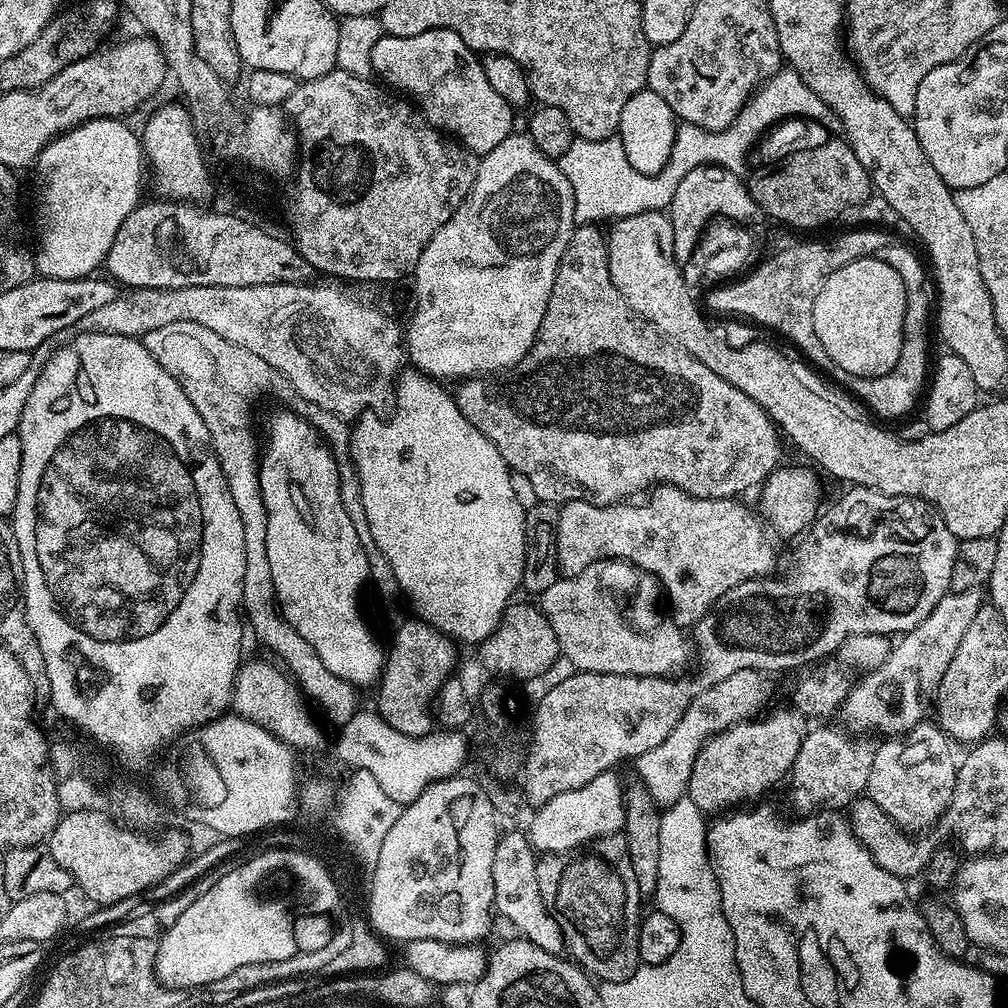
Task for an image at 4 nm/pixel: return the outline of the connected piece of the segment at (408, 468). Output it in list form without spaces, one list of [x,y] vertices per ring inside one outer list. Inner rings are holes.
[[[415,370],[401,371],[400,381],[397,379],[394,384],[394,401],[396,409],[392,417],[383,424],[376,414],[364,414],[355,421],[356,429],[352,432],[352,464],[356,467],[356,480],[362,498],[362,506],[366,510],[366,522],[370,526],[370,534],[374,534],[374,542],[378,542],[378,550],[390,562],[390,570],[394,570],[394,578],[400,584],[401,593],[410,603],[416,607],[415,615],[425,620],[431,628],[436,628],[445,636],[461,645],[483,644],[491,632],[500,624],[500,617],[504,615],[504,609],[508,607],[512,596],[521,587],[524,579],[524,551],[526,550],[526,534],[524,533],[524,514],[526,509],[518,504],[511,486],[513,471],[498,454],[494,442],[486,438],[474,425],[467,420],[458,410],[455,395],[448,392],[443,383],[437,382],[433,377],[425,376],[423,372]]]

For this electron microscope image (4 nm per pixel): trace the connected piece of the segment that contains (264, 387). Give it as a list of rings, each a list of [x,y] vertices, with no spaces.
[[[170,322],[166,326],[158,326],[158,330],[150,330],[142,337],[142,343],[146,346],[146,350],[150,350],[150,354],[154,354],[158,366],[162,366],[162,370],[166,370],[174,379],[180,381],[182,390],[186,390],[186,398],[190,398],[190,402],[194,402],[194,410],[202,414],[206,422],[206,430],[212,439],[212,451],[219,458],[222,476],[226,478],[230,486],[230,498],[234,498],[234,506],[238,506],[238,514],[242,517],[242,538],[246,542],[246,578],[242,582],[242,612],[246,617],[246,624],[251,635],[253,632],[274,655],[284,659],[283,667],[294,677],[303,695],[310,698],[311,703],[317,709],[320,707],[324,711],[324,716],[330,723],[341,726],[350,722],[350,718],[353,718],[358,711],[357,689],[342,678],[330,674],[322,658],[314,654],[314,646],[310,646],[310,642],[306,642],[306,638],[302,638],[302,634],[298,634],[294,626],[286,622],[276,602],[274,578],[270,578],[270,558],[266,558],[266,522],[268,519],[260,493],[258,440],[256,444],[255,438],[252,437],[252,403],[263,392],[268,392],[275,386],[278,373],[272,369],[270,362],[258,358],[258,354],[250,354],[250,350],[226,342],[226,338],[214,334],[214,330],[206,330],[206,326],[198,326],[198,322]]]

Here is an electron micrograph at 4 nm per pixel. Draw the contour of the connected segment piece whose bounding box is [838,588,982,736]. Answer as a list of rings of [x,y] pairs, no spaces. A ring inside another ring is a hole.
[[[975,588],[943,596],[921,624],[903,633],[897,639],[900,641],[891,645],[887,658],[871,669],[865,680],[851,687],[838,709],[838,716],[845,720],[843,723],[849,731],[872,734],[868,732],[880,730],[884,736],[901,735],[923,721],[927,706],[929,709],[933,703],[936,685],[942,682],[954,650],[958,650],[958,642],[966,634],[966,626],[970,626],[982,606],[980,595],[981,589]]]

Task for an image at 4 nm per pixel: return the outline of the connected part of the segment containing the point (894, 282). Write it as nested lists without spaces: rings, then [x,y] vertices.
[[[875,255],[860,257],[848,265],[834,270],[826,280],[814,302],[812,321],[814,330],[830,358],[844,372],[855,376],[881,376],[894,366],[900,357],[902,342],[904,341],[904,316],[908,312],[906,306],[906,290],[898,270],[891,263],[888,264]]]

